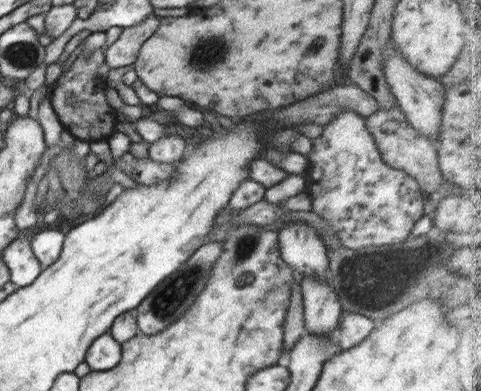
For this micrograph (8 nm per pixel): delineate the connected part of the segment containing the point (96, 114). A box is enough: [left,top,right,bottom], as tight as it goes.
[50,47,118,143]

